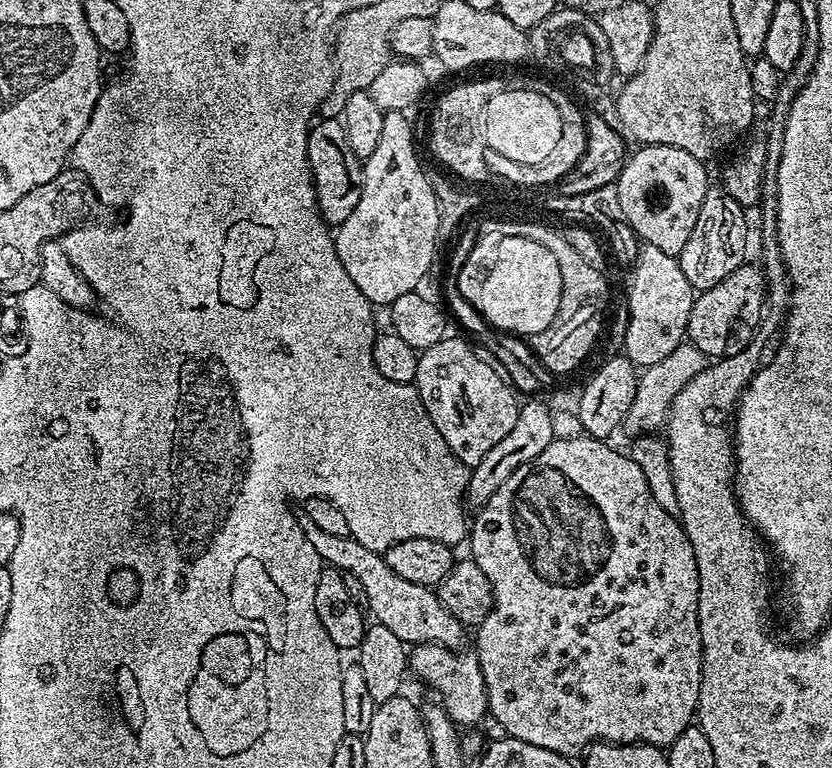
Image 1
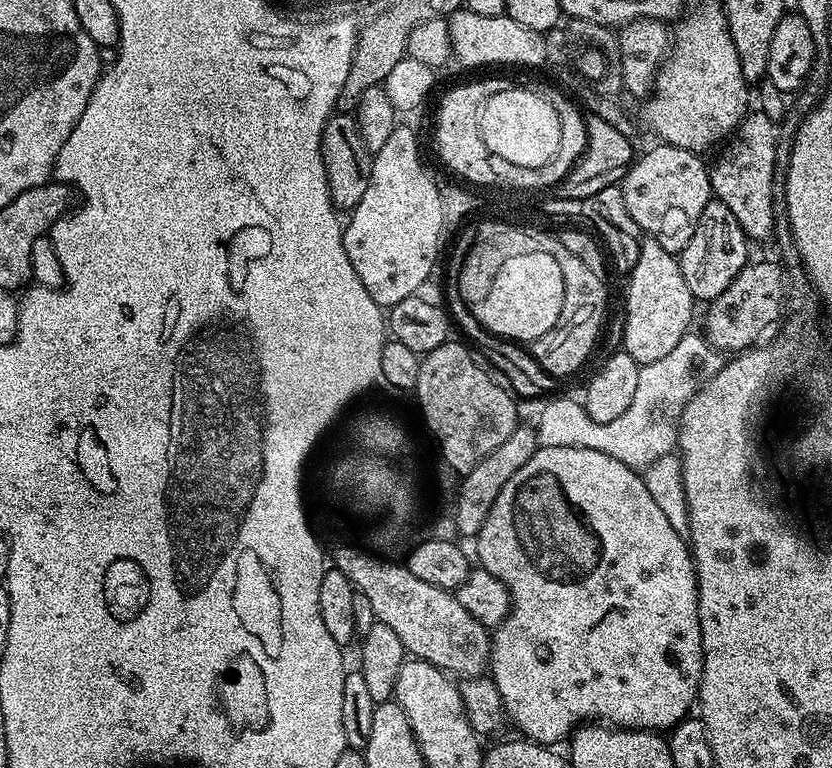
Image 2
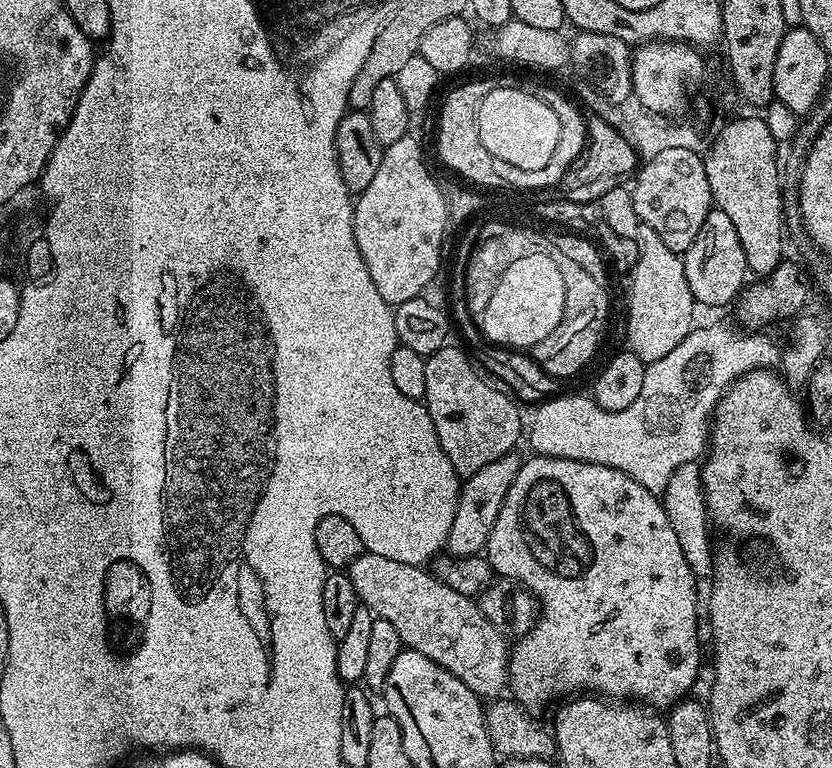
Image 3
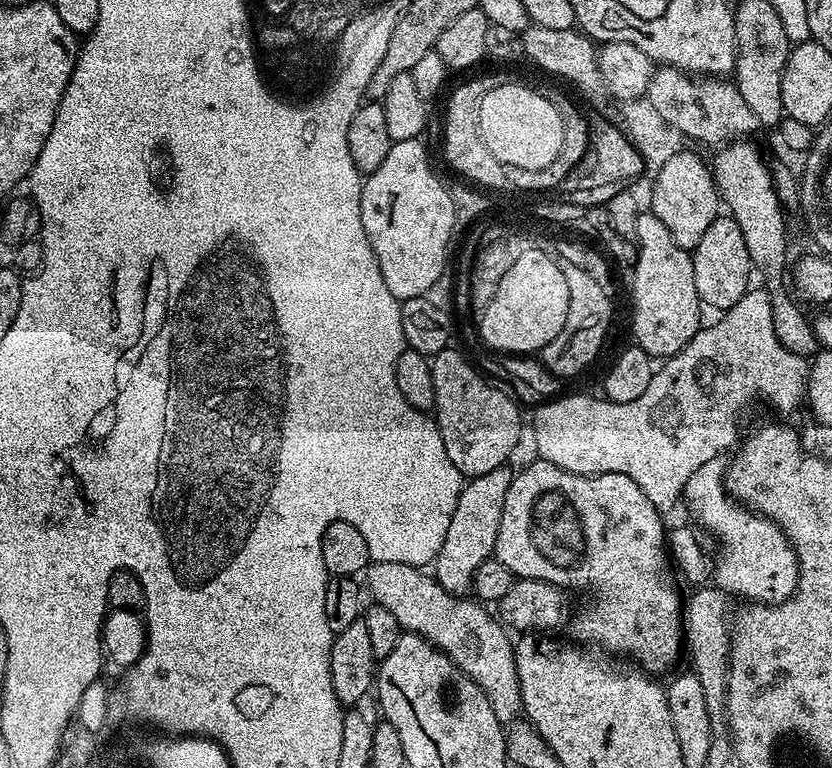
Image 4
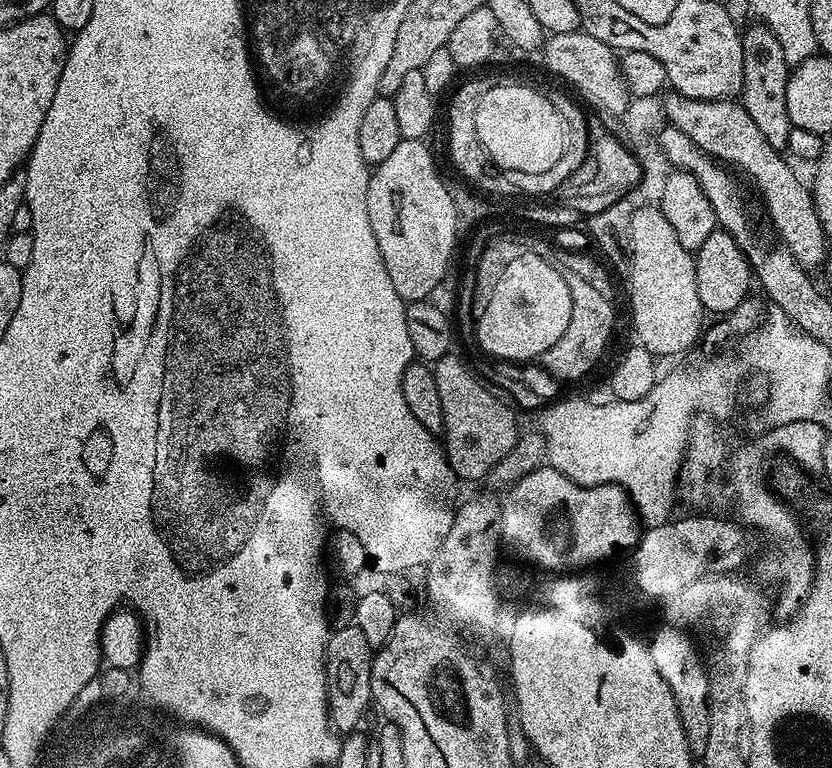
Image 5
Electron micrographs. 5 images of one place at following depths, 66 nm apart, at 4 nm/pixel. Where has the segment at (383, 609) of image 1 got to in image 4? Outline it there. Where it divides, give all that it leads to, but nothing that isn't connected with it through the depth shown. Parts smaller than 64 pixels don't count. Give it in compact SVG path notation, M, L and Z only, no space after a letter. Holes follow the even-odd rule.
M371 563L364 579L379 607L390 611L403 631L421 635L438 648L461 673L471 678L490 700L500 724L515 721L523 711L517 682L515 645L503 623L475 599L448 592L435 577L406 563Z

